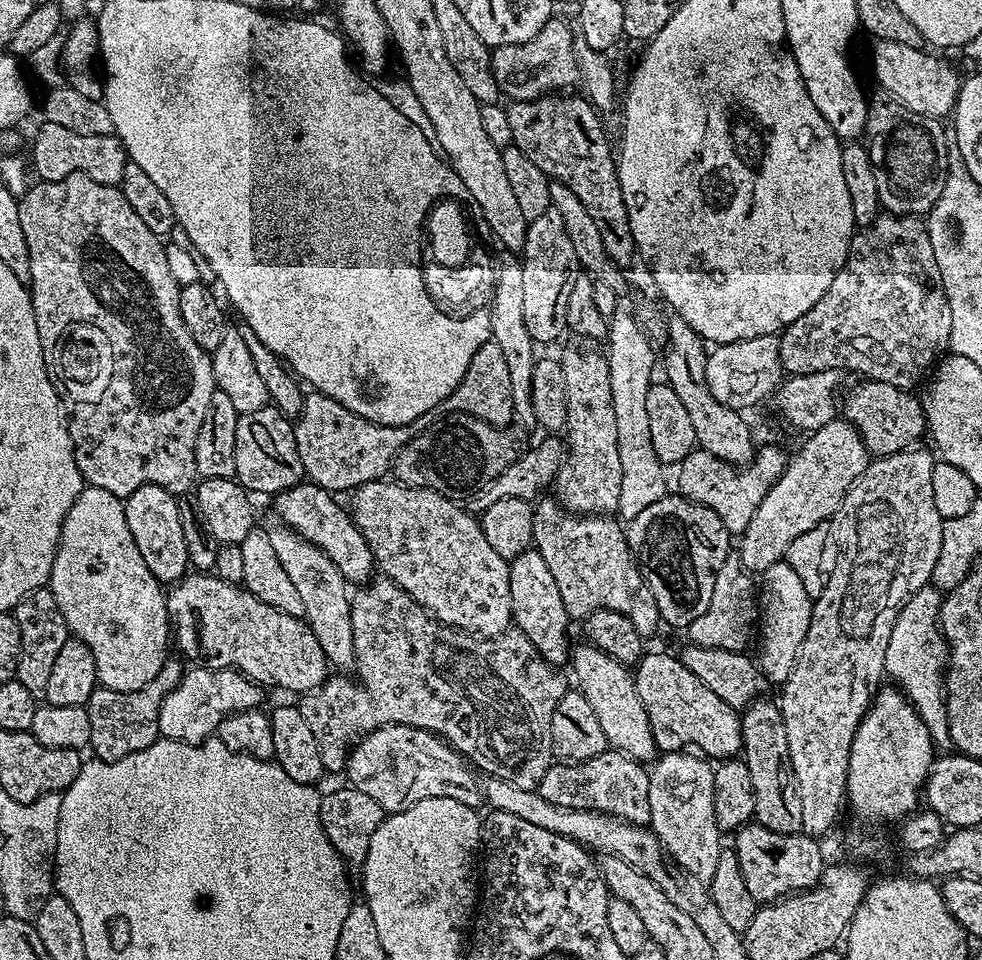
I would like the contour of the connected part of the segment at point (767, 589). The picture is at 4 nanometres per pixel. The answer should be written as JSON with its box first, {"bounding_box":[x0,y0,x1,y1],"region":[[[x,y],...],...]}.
{"bounding_box":[758,559,814,686],"region":[[[782,559],[770,566],[758,580],[758,644],[760,640],[760,656],[758,663],[764,673],[765,681],[782,686],[790,678],[796,665],[798,654],[802,650],[802,642],[806,638],[806,630],[810,630],[812,605],[814,598],[806,594],[806,586],[798,579],[788,561]]]}

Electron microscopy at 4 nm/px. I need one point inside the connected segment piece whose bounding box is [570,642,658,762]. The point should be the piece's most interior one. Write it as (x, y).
(610, 687)

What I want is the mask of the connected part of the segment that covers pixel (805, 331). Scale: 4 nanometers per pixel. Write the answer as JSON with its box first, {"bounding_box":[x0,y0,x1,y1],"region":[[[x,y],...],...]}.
{"bounding_box":[779,214,951,390],"region":[[[881,214],[874,223],[863,225],[853,235],[846,262],[834,282],[830,282],[830,290],[798,322],[779,333],[780,361],[788,376],[849,368],[861,372],[861,377],[912,390],[929,375],[938,357],[948,348],[951,321],[950,302],[934,258],[934,246],[930,246],[927,223],[918,216]]]}

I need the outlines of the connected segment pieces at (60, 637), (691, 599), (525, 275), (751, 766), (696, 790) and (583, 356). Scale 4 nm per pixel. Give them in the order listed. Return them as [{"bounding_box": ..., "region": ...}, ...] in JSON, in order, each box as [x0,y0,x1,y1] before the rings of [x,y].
[{"bounding_box":[14,586,70,698],"region":[[[48,586],[35,588],[29,596],[19,600],[14,615],[22,638],[22,654],[16,667],[15,679],[20,680],[22,686],[30,690],[30,694],[40,698],[44,695],[58,653],[70,639],[66,618],[62,618],[62,610],[58,610],[58,602],[54,598],[51,587]]]},{"bounding_box":[626,494,730,629],"region":[[[665,494],[658,502],[650,502],[642,514],[627,521],[626,535],[628,545],[640,568],[646,586],[650,586],[650,594],[654,594],[654,602],[658,602],[660,619],[672,628],[687,629],[690,622],[702,618],[706,614],[706,606],[710,606],[710,598],[714,595],[714,578],[718,578],[718,570],[722,570],[722,562],[730,554],[728,540],[730,533],[722,526],[722,518],[714,514],[706,506],[688,500],[679,494]]]},{"bounding_box":[522,208,582,346],"region":[[[547,208],[539,218],[528,221],[526,242],[522,253],[522,295],[524,297],[524,317],[526,330],[537,345],[544,346],[560,335],[565,335],[566,306],[574,291],[574,282],[582,275],[578,254],[566,234],[562,214],[556,208]]]},{"bounding_box":[740,698,802,834],"region":[[[757,698],[748,705],[747,708],[743,709],[740,718],[740,729],[742,730],[742,759],[744,765],[750,770],[750,782],[754,785],[754,810],[756,811],[754,820],[755,823],[762,825],[764,828],[769,828],[774,830],[778,834],[794,834],[795,832],[800,832],[802,829],[802,797],[798,795],[798,782],[794,778],[794,766],[790,762],[790,742],[786,739],[786,726],[784,725],[784,719],[780,713],[779,703],[773,702],[772,704],[768,701],[768,698]]]},{"bounding_box":[649,752,724,883],"region":[[[692,752],[663,753],[649,769],[650,827],[665,853],[685,874],[711,883],[724,849],[714,814],[713,765]]]},{"bounding_box":[554,347,622,516],"region":[[[599,347],[568,348],[558,356],[566,378],[566,455],[554,481],[555,499],[570,512],[595,516],[612,514],[622,494],[622,462],[618,459],[618,426],[610,398],[610,366]]]}]

